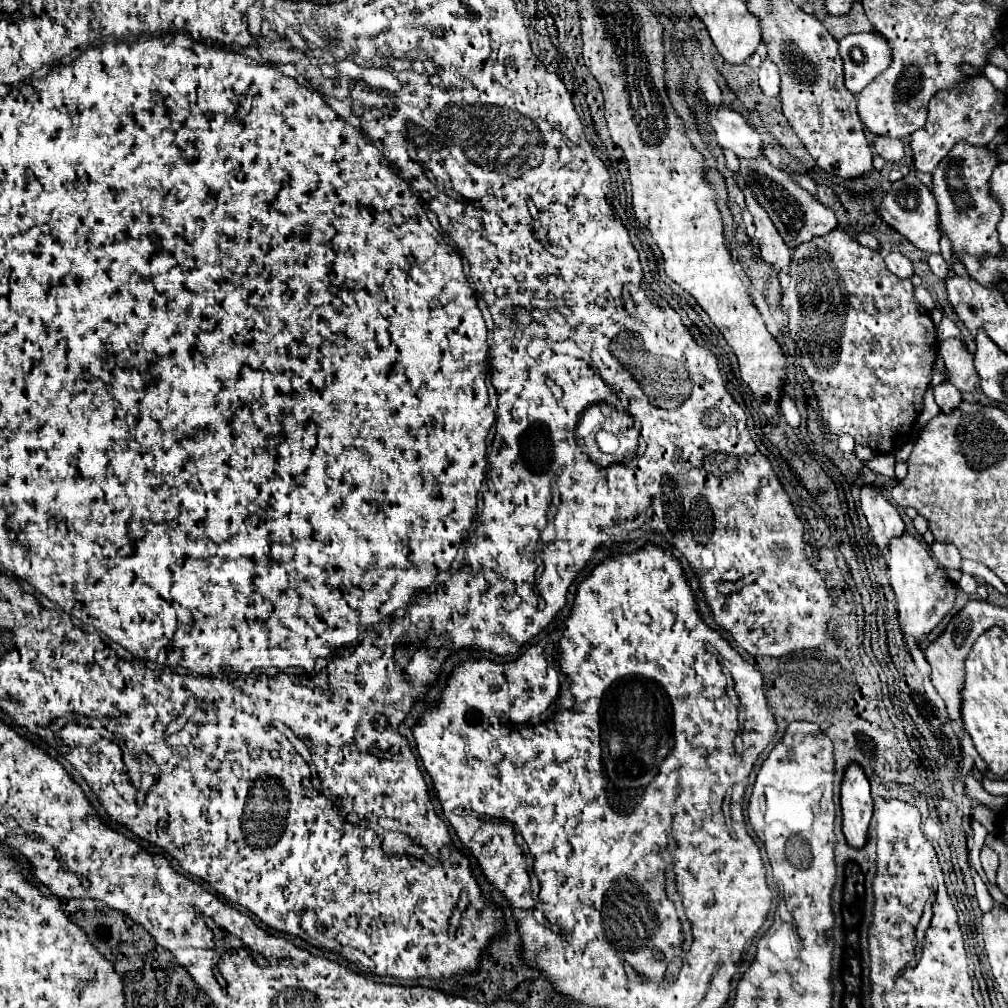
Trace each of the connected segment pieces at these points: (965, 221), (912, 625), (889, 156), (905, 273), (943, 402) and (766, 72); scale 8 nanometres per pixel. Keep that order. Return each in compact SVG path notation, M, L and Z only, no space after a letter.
M957 143L933 173L933 195L939 205L941 229L953 241L955 253L987 253L999 257L1003 251L997 233L1001 207L989 195L989 177L997 165L999 159L995 151L989 151L987 147L971 147L967 143Z
M909 533L897 537L889 545L889 583L895 591L897 599L897 621L901 625L903 637L919 643L925 635L929 635L947 613L953 611L955 605L955 585L949 581L945 569L933 561L927 549Z
M877 137L875 139L875 153L881 155L885 161L889 163L897 163L903 159L905 151L903 151L903 143L899 139L891 139L891 137Z
M889 253L885 257L885 265L887 265L887 269L893 275L897 275L901 279L911 279L913 277L913 265L911 265L911 261L905 255L901 255L901 253Z
M947 381L937 385L933 389L933 395L935 395L935 403L943 413L951 413L951 409L957 409L957 405L961 403L961 393Z
M763 59L759 67L759 87L763 95L779 97L779 73L777 73L777 67L769 59Z

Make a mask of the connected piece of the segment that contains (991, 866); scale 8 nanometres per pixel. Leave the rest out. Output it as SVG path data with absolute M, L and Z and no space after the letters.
M989 847L981 849L981 865L983 865L983 871L985 871L989 883L995 883L995 871L999 867L999 857L993 849L989 849Z

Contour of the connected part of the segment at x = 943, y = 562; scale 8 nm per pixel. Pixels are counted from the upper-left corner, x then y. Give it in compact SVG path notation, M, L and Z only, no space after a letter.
M933 543L931 551L935 555L935 559L939 561L941 567L945 569L961 569L961 553L955 545L951 543Z

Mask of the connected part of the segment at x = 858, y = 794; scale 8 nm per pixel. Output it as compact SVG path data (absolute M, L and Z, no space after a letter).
M849 765L841 781L841 813L843 833L851 847L863 847L867 841L867 829L873 813L873 801L869 795L869 781L859 765Z

